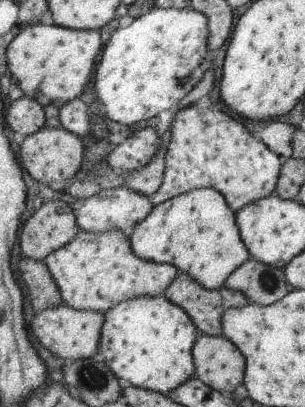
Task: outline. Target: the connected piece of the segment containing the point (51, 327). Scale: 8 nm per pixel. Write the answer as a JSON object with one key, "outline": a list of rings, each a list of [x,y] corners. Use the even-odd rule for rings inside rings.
{"outline":[[[62,303],[58,307],[37,314],[28,324],[28,332],[34,335],[48,351],[58,355],[58,358],[62,357],[66,361],[97,358],[96,353],[103,321],[102,312],[75,310]]]}

